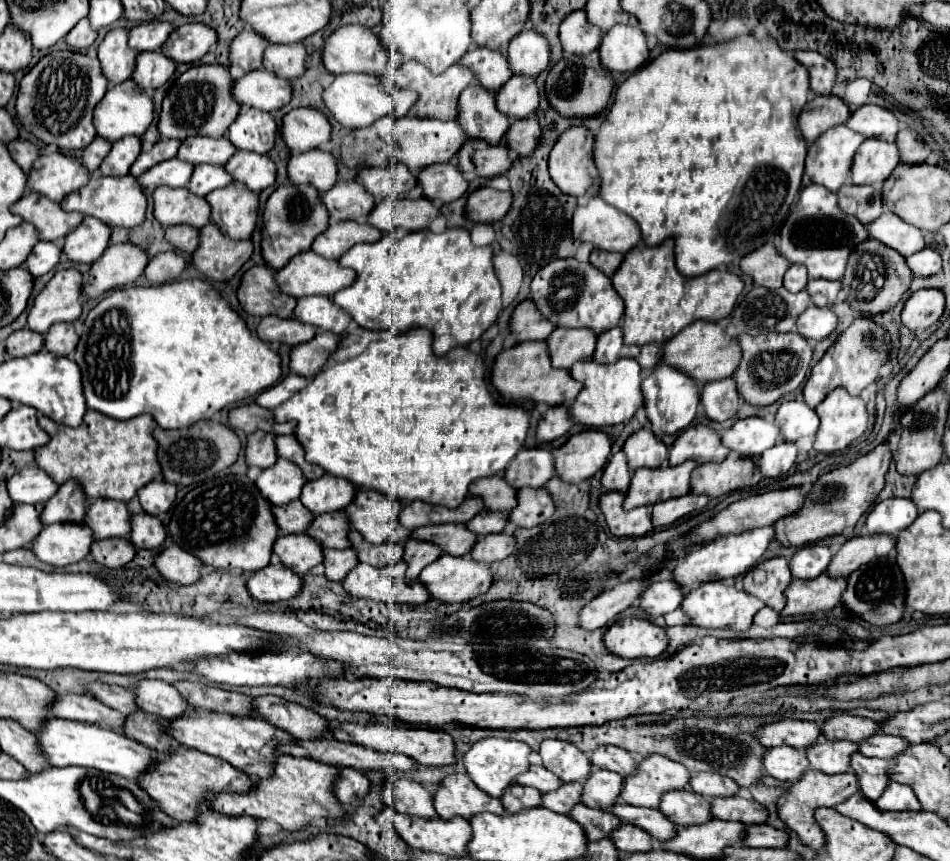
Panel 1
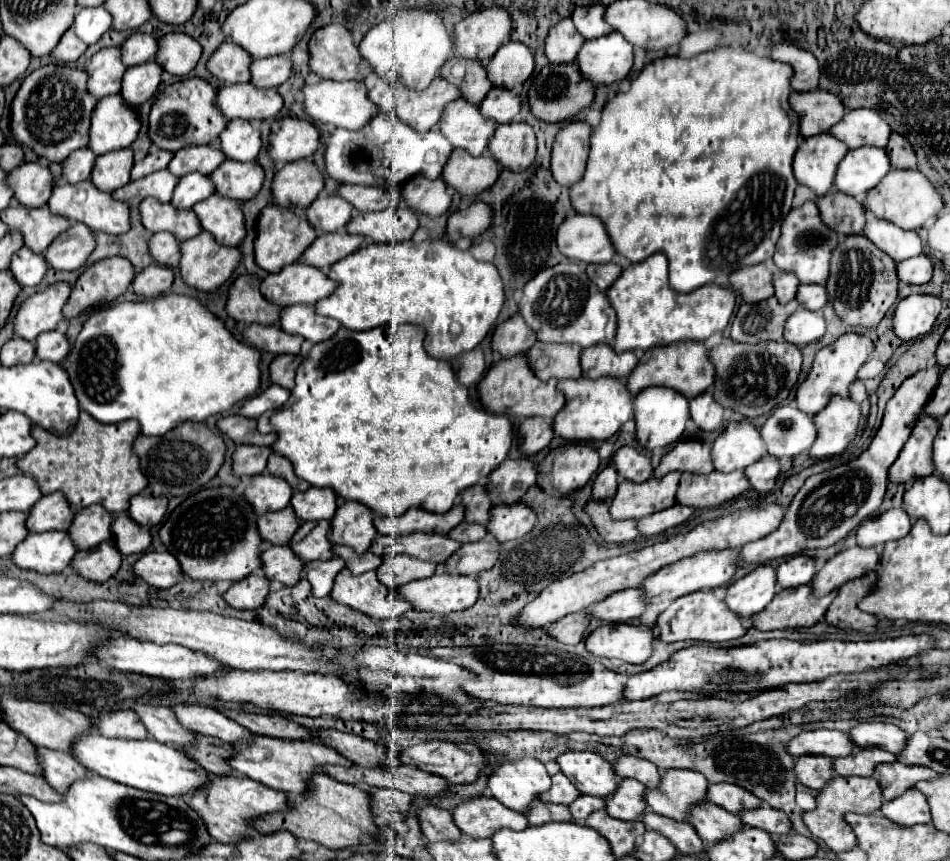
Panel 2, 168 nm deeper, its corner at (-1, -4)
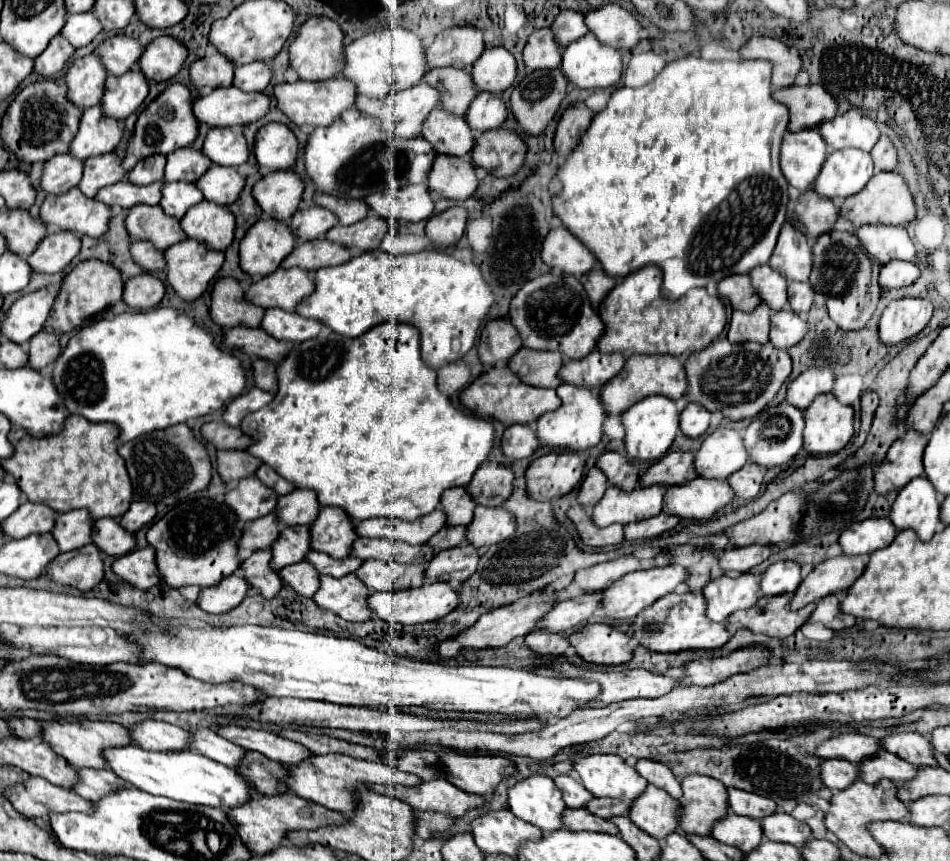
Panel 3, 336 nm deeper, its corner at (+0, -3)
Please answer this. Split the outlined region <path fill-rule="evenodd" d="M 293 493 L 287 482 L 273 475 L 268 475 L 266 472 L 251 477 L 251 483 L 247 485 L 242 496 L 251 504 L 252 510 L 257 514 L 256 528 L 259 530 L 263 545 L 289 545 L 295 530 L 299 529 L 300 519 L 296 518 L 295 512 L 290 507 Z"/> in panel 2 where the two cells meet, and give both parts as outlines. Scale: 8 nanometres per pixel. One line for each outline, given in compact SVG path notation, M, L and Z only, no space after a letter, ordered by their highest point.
M263 472L251 477L251 483L242 496L251 504L252 510L260 515L282 511L290 506L293 493L287 482Z
M284 507L282 511L257 515L256 528L259 530L263 545L289 545L295 530L301 525L292 507Z

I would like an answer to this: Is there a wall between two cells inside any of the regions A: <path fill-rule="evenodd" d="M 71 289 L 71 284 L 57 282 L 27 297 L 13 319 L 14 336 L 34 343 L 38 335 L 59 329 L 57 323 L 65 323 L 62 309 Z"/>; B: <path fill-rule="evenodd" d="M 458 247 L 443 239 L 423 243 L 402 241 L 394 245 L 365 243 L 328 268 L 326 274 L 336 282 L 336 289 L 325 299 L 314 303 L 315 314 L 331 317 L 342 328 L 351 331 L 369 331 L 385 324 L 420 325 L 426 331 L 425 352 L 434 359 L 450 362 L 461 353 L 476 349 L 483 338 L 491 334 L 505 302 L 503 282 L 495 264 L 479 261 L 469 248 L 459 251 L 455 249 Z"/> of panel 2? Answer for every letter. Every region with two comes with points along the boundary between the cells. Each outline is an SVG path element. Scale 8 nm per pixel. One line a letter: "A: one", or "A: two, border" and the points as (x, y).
A: one
B: one

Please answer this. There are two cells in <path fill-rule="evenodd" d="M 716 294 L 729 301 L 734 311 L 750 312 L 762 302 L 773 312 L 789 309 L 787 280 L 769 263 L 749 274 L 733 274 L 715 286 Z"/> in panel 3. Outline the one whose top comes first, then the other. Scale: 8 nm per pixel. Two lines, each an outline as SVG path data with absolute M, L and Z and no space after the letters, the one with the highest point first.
M766 263L755 266L749 275L751 285L757 290L759 298L773 312L789 309L787 280L775 268Z
M733 274L715 286L716 294L729 301L734 311L750 312L762 303L758 292L751 285L749 274Z

